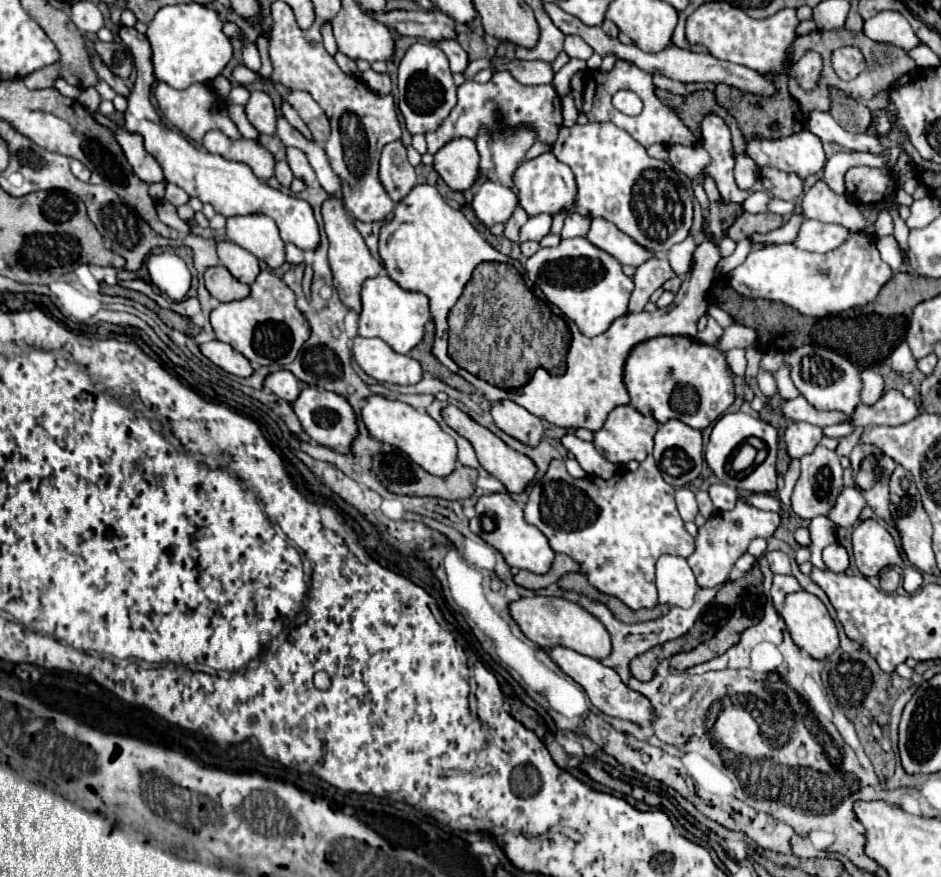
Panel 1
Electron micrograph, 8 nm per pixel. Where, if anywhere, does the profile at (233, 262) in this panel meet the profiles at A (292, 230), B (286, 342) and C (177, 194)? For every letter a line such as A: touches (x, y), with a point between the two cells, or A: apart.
A: apart
B: touches (257, 276)
C: apart

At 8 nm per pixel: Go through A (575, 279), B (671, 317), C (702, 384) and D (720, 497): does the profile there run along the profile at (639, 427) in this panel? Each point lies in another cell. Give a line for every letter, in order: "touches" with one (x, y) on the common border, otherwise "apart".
A: apart
B: touches (608, 415)
C: touches (644, 414)
D: apart

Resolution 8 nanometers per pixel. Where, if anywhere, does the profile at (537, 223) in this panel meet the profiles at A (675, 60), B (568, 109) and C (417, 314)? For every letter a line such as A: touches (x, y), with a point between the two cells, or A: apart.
A: apart
B: apart
C: apart

